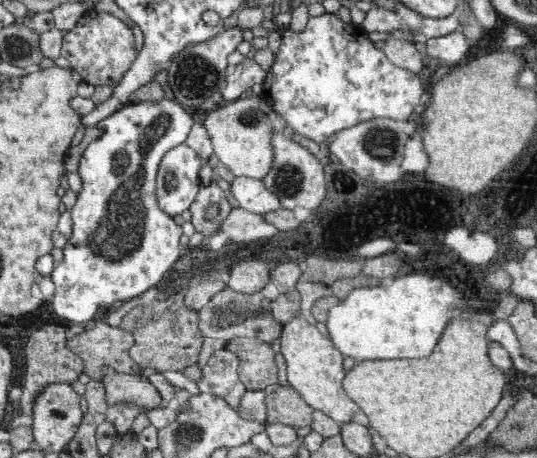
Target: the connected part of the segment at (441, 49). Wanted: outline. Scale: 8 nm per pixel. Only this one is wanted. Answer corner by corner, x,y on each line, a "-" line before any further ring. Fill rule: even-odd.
462,30
436,38
427,39
427,56
434,56
444,65
459,65
459,62
468,54
469,45

